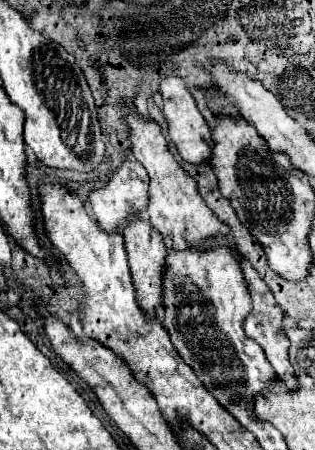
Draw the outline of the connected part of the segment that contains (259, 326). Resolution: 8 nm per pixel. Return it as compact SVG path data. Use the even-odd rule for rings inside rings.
M242 261L242 269L244 269L244 277L246 277L246 281L248 281L248 289L250 289L250 295L252 295L252 301L254 301L254 307L252 307L250 315L248 315L246 321L244 321L244 331L246 331L246 335L248 335L250 339L254 339L254 341L266 351L266 357L268 357L268 361L272 363L276 375L286 381L288 389L294 389L298 383L296 383L296 379L294 379L294 369L292 369L292 365L290 365L290 361L288 361L290 341L288 341L288 337L282 333L282 331L284 331L284 327L282 327L282 313L284 313L284 311L282 311L282 307L276 303L272 291L266 287L266 283L264 283L264 281L260 279L260 275L250 267L248 261Z

